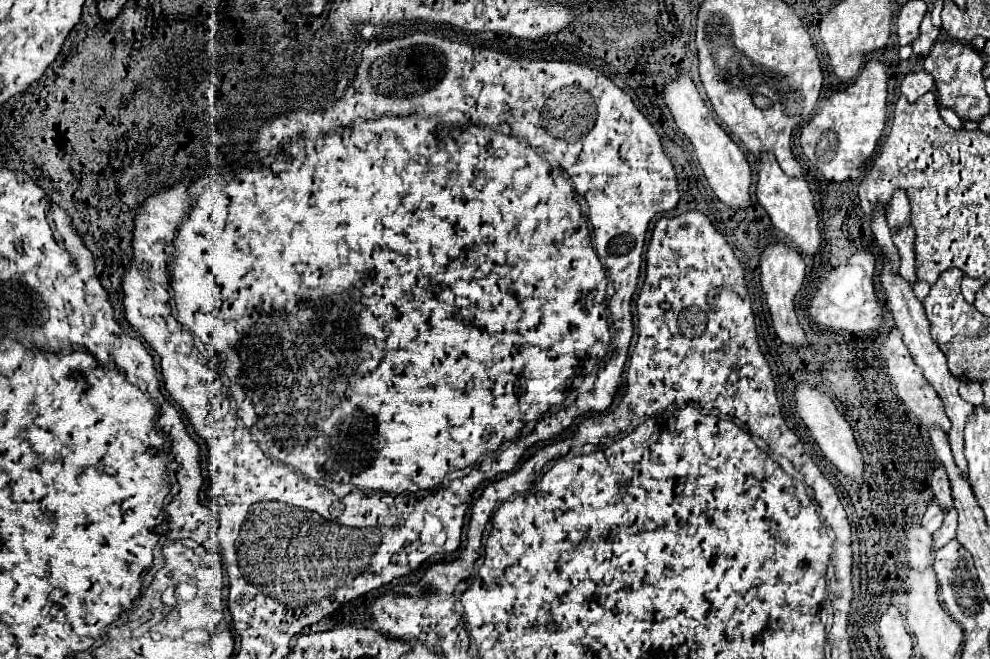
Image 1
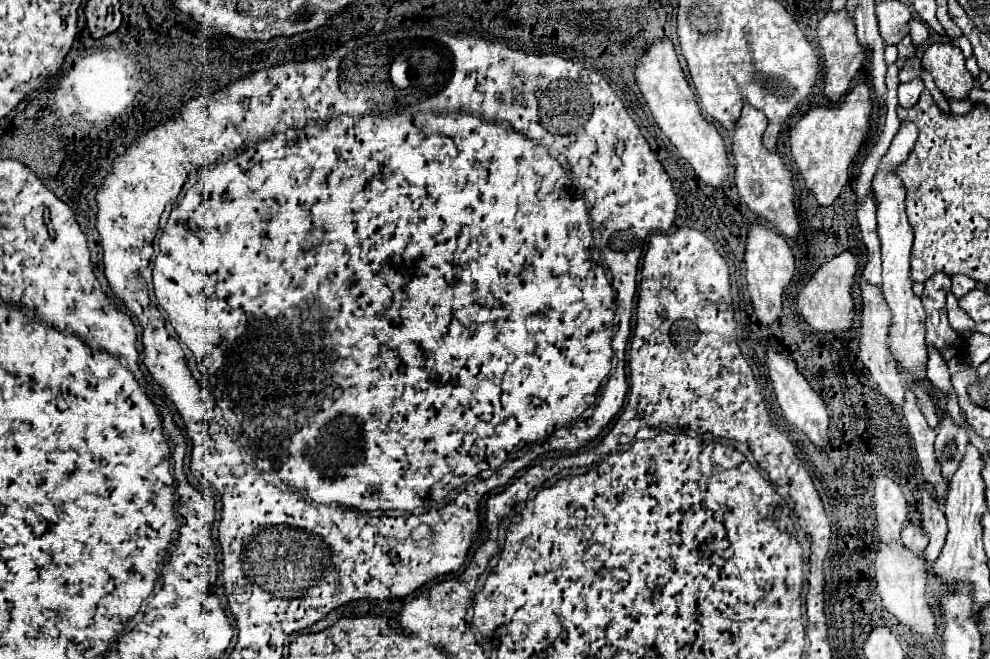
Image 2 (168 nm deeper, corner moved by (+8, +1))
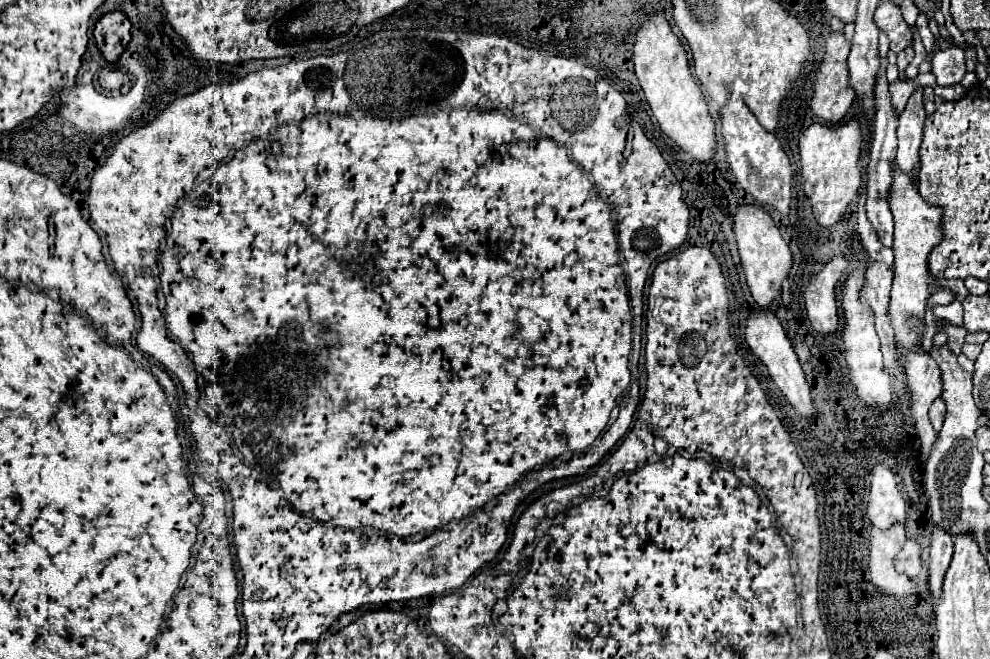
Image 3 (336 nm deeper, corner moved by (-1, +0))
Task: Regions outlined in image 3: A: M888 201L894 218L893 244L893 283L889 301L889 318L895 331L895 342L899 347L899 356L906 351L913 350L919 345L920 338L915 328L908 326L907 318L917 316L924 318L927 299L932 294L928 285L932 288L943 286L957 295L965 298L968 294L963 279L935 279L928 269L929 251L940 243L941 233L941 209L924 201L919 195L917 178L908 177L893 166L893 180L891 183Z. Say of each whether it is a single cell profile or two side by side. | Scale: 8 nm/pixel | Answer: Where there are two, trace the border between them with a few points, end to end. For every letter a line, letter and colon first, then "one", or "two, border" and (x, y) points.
A: one

